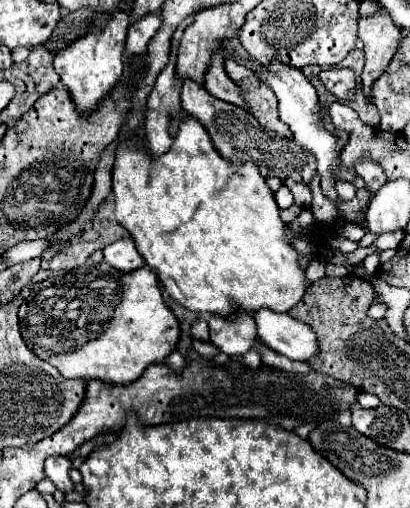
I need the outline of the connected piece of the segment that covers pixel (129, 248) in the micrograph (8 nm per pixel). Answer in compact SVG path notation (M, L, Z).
M120 239L120 241L104 247L104 261L122 273L136 271L144 265L144 259L136 251L136 245L132 239Z

